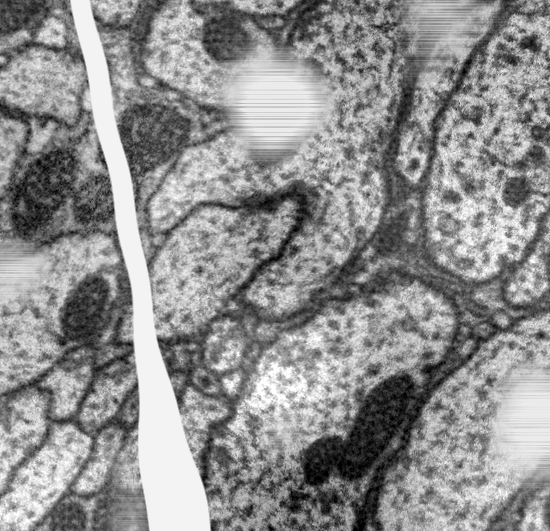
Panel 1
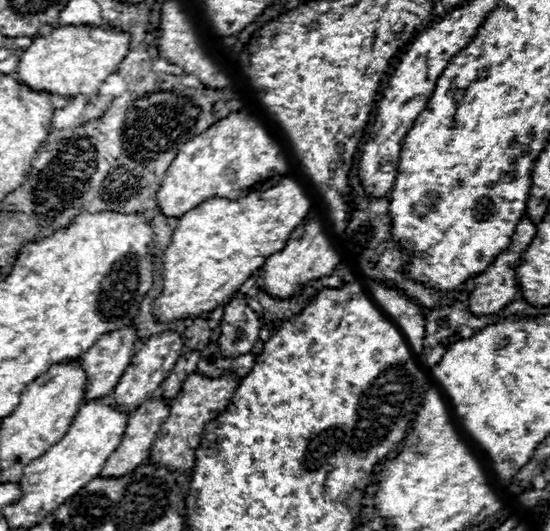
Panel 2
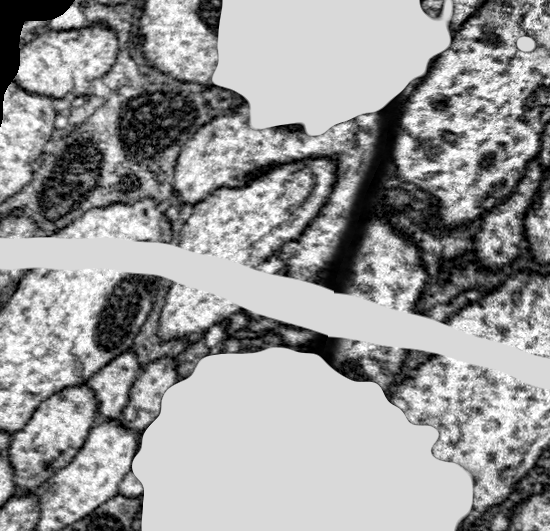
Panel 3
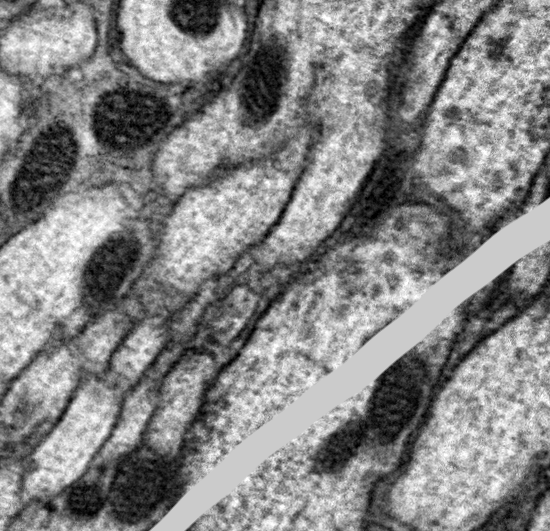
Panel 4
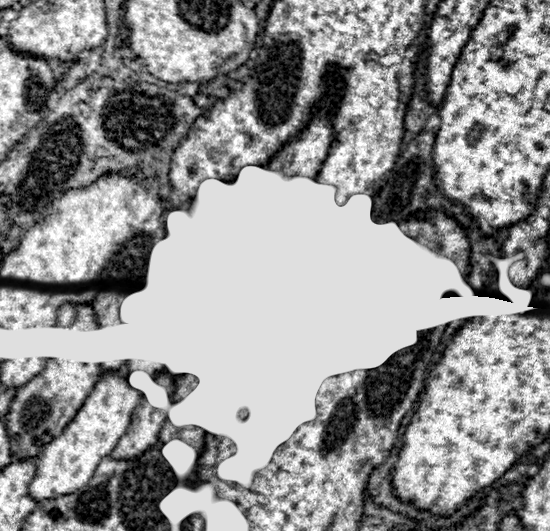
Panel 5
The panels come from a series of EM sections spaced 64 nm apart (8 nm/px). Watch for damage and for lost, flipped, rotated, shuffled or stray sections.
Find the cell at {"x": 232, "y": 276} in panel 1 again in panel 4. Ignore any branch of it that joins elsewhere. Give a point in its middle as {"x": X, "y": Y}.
{"x": 207, "y": 229}

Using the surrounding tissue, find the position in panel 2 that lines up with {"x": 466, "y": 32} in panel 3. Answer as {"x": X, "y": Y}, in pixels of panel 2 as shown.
{"x": 457, "y": 59}

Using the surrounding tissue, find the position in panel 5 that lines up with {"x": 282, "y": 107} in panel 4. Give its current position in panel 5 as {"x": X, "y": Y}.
{"x": 292, "y": 119}

